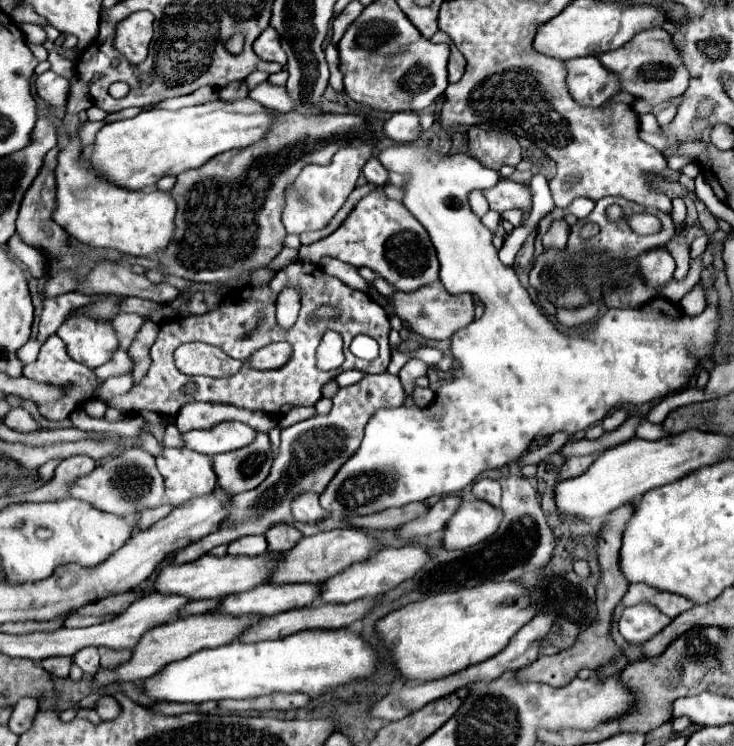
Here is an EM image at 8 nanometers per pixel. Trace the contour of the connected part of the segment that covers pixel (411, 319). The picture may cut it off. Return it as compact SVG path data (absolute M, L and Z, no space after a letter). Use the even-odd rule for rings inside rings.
M441 282L427 284L425 288L419 288L409 294L397 292L389 296L389 300L397 310L397 316L409 322L409 328L427 340L447 340L453 336L453 332L467 326L475 318L473 296L471 294L449 294Z

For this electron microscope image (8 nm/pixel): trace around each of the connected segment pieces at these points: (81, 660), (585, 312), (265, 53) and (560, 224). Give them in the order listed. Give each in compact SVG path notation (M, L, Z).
M83 648L81 652L77 652L77 656L73 656L73 660L79 664L79 668L87 676L95 676L99 672L99 652L97 652L97 648Z
M585 304L581 308L557 308L557 320L567 328L585 324L585 322L593 320L595 316L597 316L595 304Z
M273 26L263 30L261 36L253 44L255 53L265 61L286 64L287 55L281 45L281 36Z
M557 220L551 224L551 230L547 230L543 238L543 246L561 250L567 244L567 236L569 236L569 224L565 220Z

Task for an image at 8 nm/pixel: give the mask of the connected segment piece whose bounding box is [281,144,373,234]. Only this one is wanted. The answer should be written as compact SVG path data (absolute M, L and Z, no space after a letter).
M361 144L361 148L341 148L331 164L309 164L301 170L297 180L285 190L285 206L283 206L283 226L289 234L303 234L309 230L321 230L329 224L329 220L337 214L337 210L345 204L347 196L353 192L357 178L361 174L363 164L371 158L373 146Z

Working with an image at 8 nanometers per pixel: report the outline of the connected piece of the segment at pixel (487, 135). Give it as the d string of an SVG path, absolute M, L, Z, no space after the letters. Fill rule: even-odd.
M473 126L469 130L469 156L477 158L483 166L499 170L505 164L517 166L521 162L521 146L511 134L483 130Z

